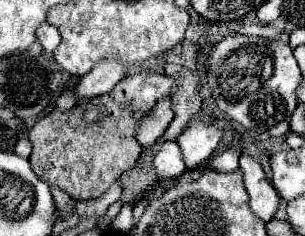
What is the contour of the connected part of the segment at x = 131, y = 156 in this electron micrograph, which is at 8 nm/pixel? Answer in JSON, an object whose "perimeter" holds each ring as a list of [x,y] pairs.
{"perimeter":[[[138,73],[132,77],[124,77],[110,93],[94,97],[90,101],[82,101],[70,111],[58,111],[58,109],[50,111],[28,133],[28,139],[32,143],[32,155],[28,161],[32,165],[34,175],[46,181],[50,187],[66,191],[72,199],[98,199],[126,169],[136,165],[142,147],[134,137],[134,125],[140,121],[140,117],[146,115],[146,111],[154,107],[158,99],[168,97],[170,91],[172,91],[172,79],[168,79],[166,75]]]}

